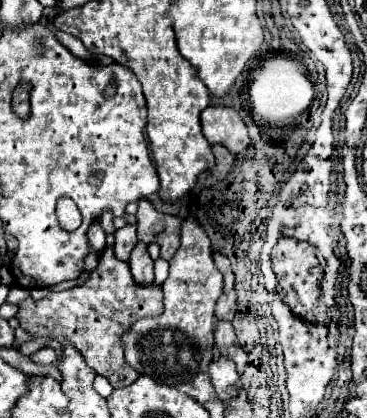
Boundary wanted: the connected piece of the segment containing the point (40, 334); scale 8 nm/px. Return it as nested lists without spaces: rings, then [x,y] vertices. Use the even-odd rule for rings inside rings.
[[[102,251],[98,267],[90,273],[90,279],[84,285],[72,287],[70,291],[52,291],[40,301],[34,301],[32,297],[22,301],[16,319],[20,327],[28,331],[34,339],[18,347],[18,351],[28,357],[36,349],[44,347],[48,339],[72,343],[78,351],[82,351],[86,363],[90,363],[98,375],[104,375],[112,387],[126,387],[138,379],[138,371],[132,369],[124,359],[122,335],[138,319],[160,317],[160,313],[162,289],[158,285],[134,285],[128,263],[118,261],[114,257],[114,251]]]

